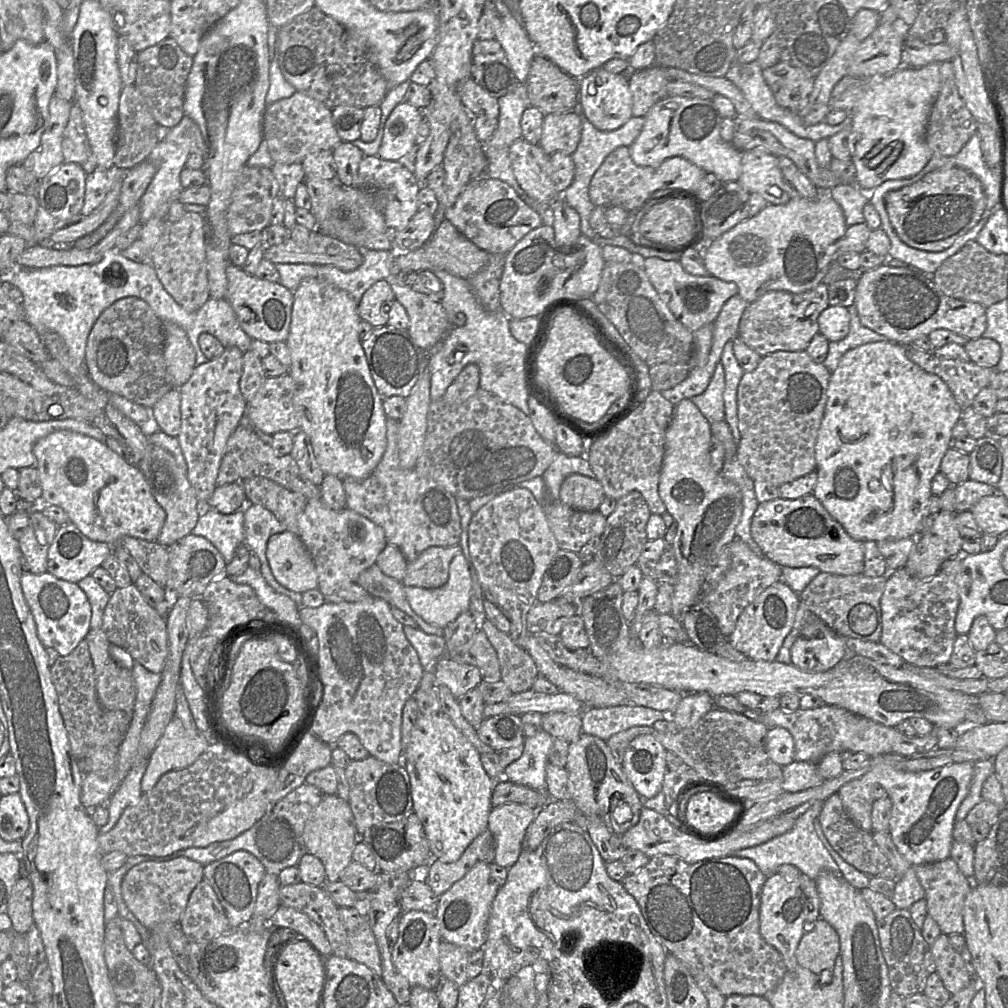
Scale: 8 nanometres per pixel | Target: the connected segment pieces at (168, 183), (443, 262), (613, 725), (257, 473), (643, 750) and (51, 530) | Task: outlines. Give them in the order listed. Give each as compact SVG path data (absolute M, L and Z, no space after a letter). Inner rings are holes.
M183 116L181 121L169 129L167 136L159 141L146 160L156 166L156 173L147 186L139 201L140 221L148 221L154 216L166 219L169 205L173 200L178 200L178 194L182 189L179 174L185 166L188 154L191 152L203 152L203 142L197 124L188 116Z
M443 220L431 238L421 247L405 254L395 254L396 269L404 271L444 270L451 275L467 279L482 269L488 262L489 253L466 239L448 220Z
M625 704L605 708L585 708L580 718L583 733L606 741L612 735L632 727L651 727L656 721L663 719L663 714L651 708Z
M239 425L229 437L216 477L216 486L242 482L250 477L267 478L284 488L302 494L307 501L320 498L319 486L309 482L299 471L292 457L276 452L263 442L247 425Z
M650 734L639 735L629 742L621 766L643 799L652 798L661 791L665 755L664 747Z
M39 510L29 514L29 525L18 539L19 550L26 561L26 571L35 575L46 572L48 549L58 527Z

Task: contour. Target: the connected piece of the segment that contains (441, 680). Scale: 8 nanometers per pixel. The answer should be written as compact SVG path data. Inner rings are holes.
M441 657L435 663L434 686L444 686L455 697L461 697L483 680L477 667Z

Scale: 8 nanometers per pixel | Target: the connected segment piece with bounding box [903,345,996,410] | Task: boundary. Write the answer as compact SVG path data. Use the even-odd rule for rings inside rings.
M903 345L911 361L925 371L939 376L949 387L961 410L972 405L979 391L989 386L996 369L979 366L973 361L944 358Z

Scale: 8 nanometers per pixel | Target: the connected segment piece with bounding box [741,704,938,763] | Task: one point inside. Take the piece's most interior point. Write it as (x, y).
(816, 732)

